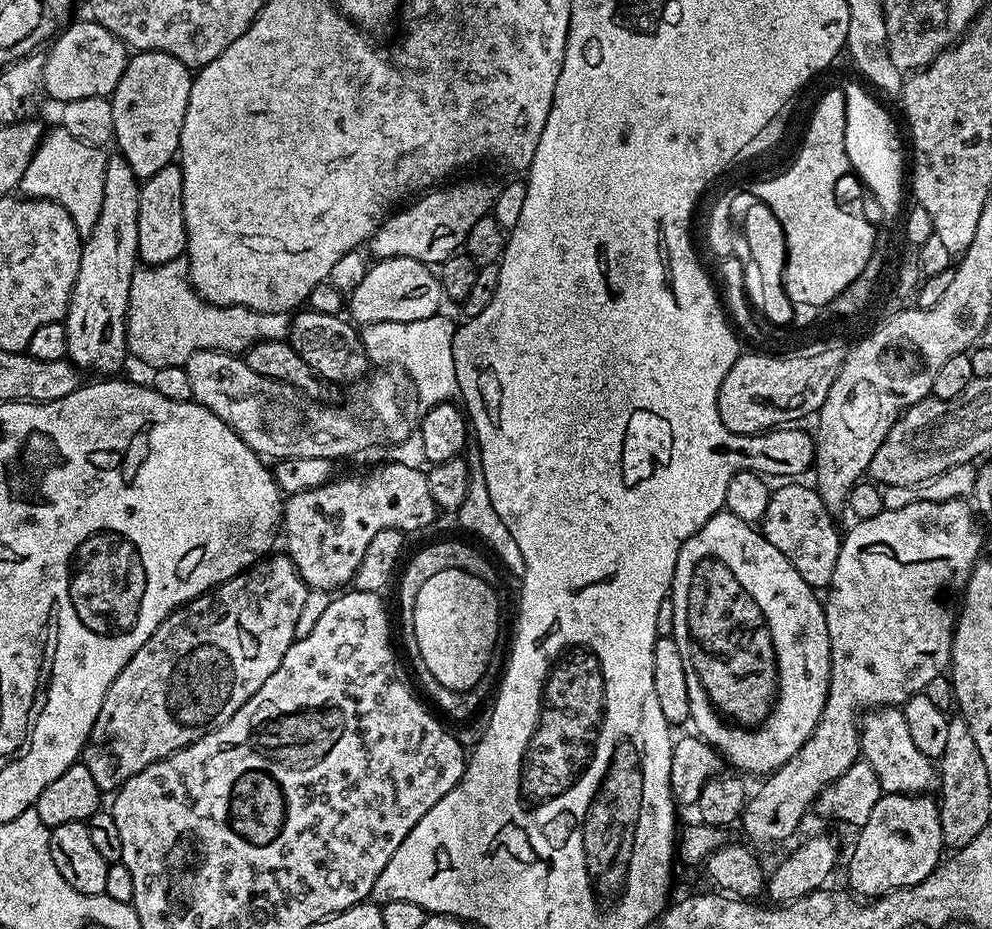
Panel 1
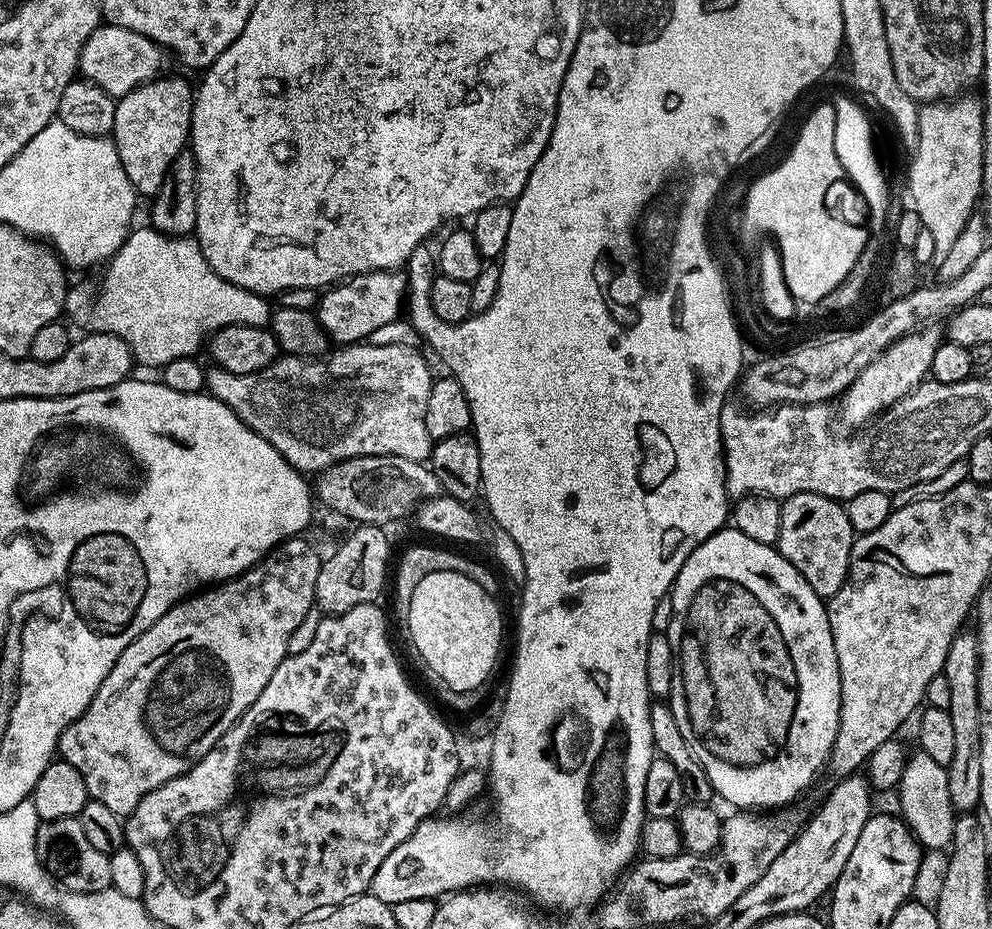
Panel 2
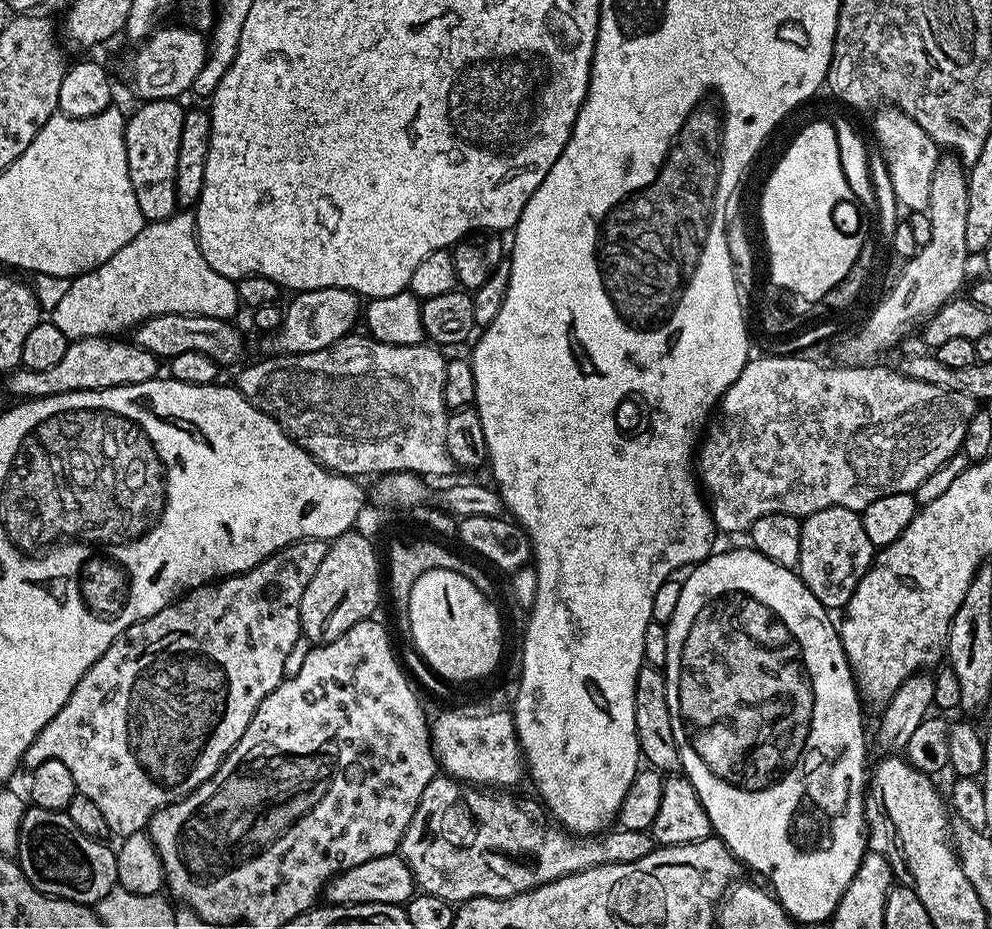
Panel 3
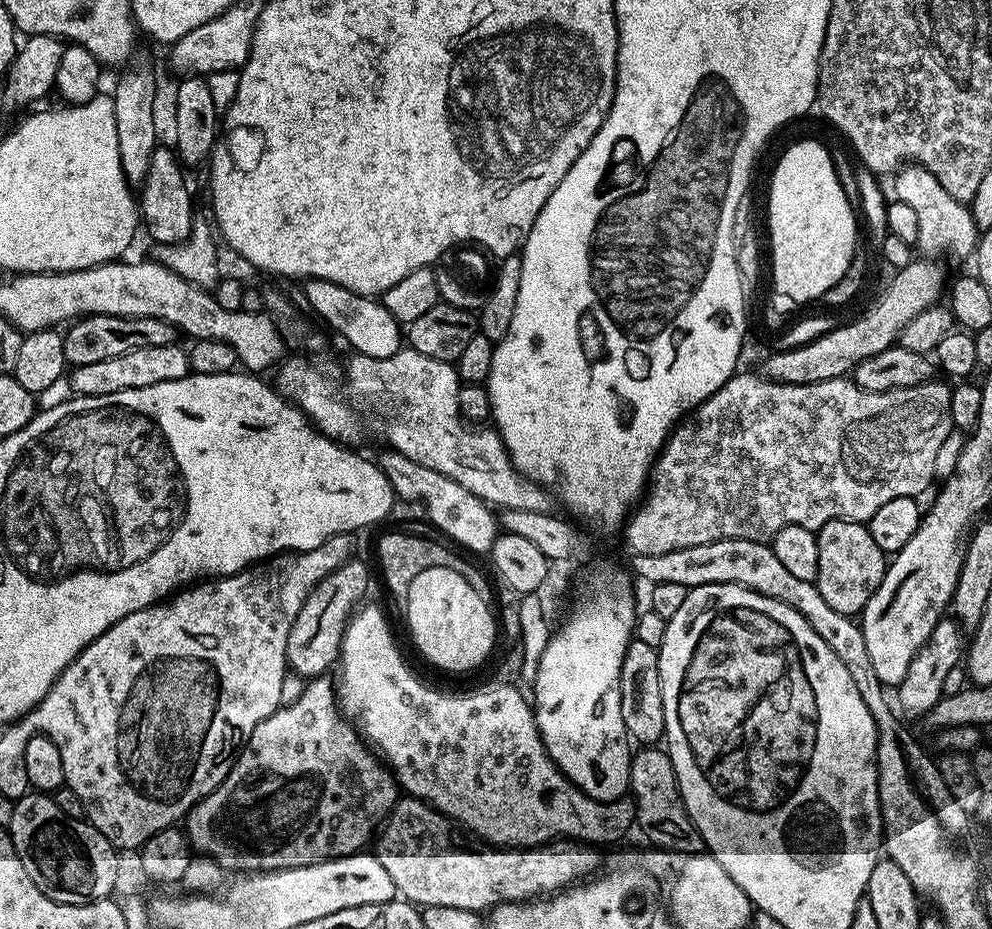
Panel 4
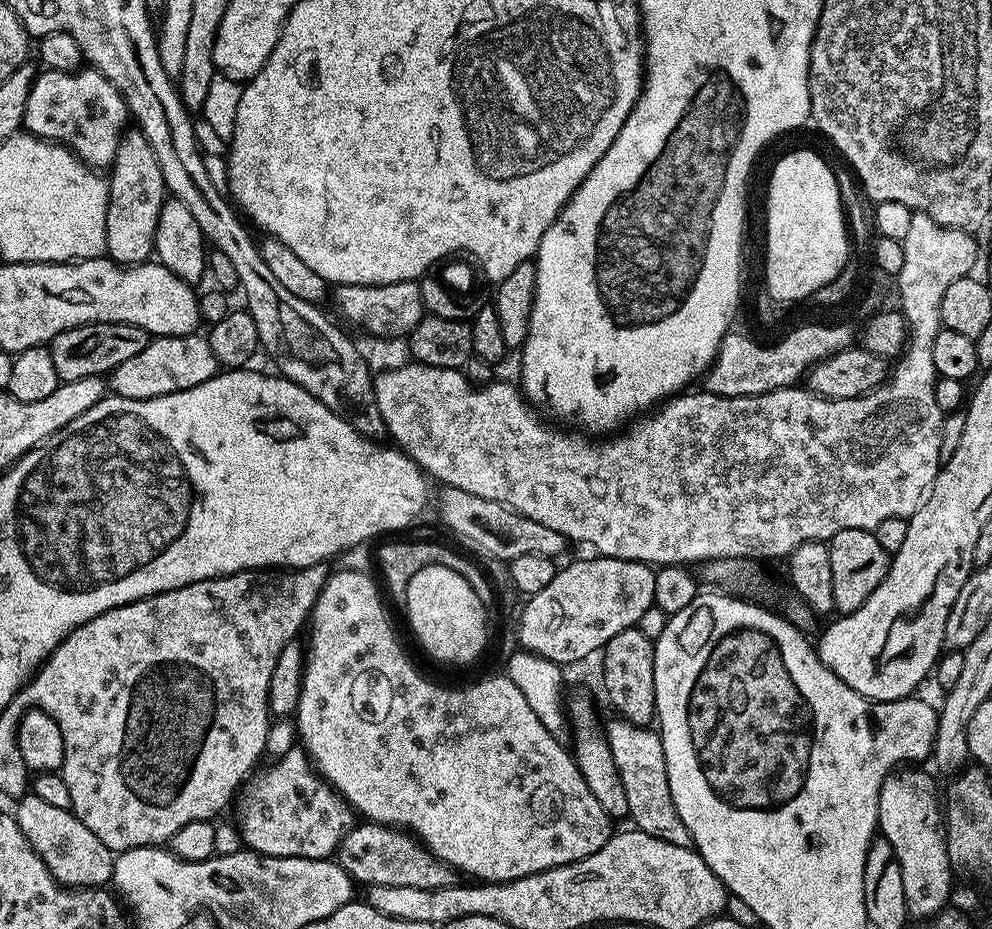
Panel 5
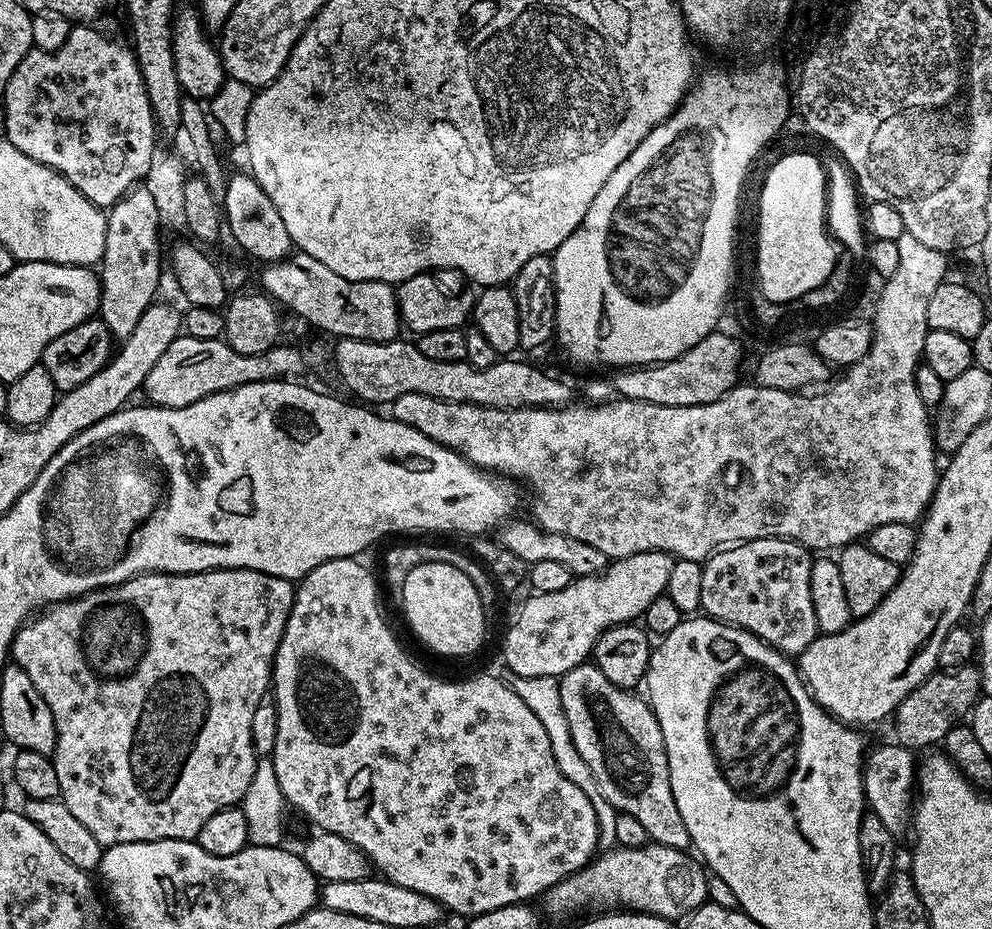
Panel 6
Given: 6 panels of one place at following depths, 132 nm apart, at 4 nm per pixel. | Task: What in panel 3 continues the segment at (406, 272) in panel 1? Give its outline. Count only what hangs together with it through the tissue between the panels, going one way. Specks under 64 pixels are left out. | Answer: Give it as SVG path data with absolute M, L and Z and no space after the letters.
M319 288L313 292L297 292L291 298L288 309L283 309L280 327L274 335L263 337L265 346L282 356L310 354L338 342L355 329L352 327L358 324L362 312L361 297L348 288Z

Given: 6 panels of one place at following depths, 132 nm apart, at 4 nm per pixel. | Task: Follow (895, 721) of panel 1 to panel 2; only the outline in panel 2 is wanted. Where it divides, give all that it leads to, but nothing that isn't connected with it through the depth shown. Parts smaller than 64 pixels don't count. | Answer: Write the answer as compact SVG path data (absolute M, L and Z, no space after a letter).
M919 750L913 751L902 770L902 778L898 785L899 792L900 809L898 812L912 831L912 835L925 849L947 849L952 843L954 822L958 815L956 807L950 802L948 769L938 766L938 762L930 758L930 754Z

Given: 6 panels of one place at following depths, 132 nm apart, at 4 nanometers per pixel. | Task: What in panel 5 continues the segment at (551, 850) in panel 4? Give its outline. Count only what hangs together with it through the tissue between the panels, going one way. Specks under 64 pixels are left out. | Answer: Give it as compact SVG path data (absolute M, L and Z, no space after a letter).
M371 822L357 823L342 838L338 849L338 862L346 870L346 874L353 881L364 883L364 886L385 884L386 886L418 886L419 888L444 888L453 883L454 872L438 857L432 855L415 836L407 831L387 824L373 824Z

